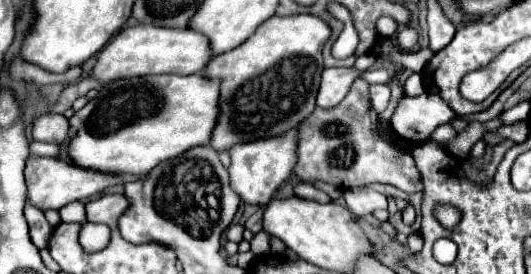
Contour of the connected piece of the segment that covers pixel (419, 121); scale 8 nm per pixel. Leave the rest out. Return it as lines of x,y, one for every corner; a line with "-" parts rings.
422,93
418,97
402,97
390,125
402,139
418,145
428,141
438,125
450,123
452,119
456,119
456,113
440,99
440,95

